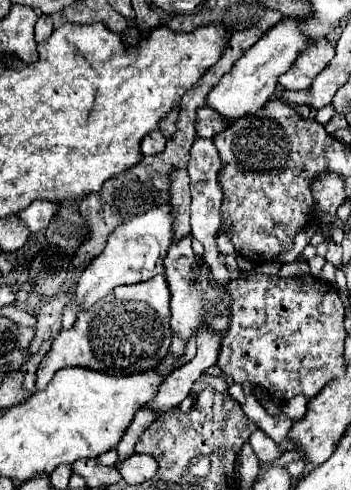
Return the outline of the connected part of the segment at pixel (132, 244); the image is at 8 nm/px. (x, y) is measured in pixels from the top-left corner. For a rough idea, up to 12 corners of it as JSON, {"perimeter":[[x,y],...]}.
{"perimeter":[[170,204],[122,222],[76,286],[82,308],[164,274]]}

